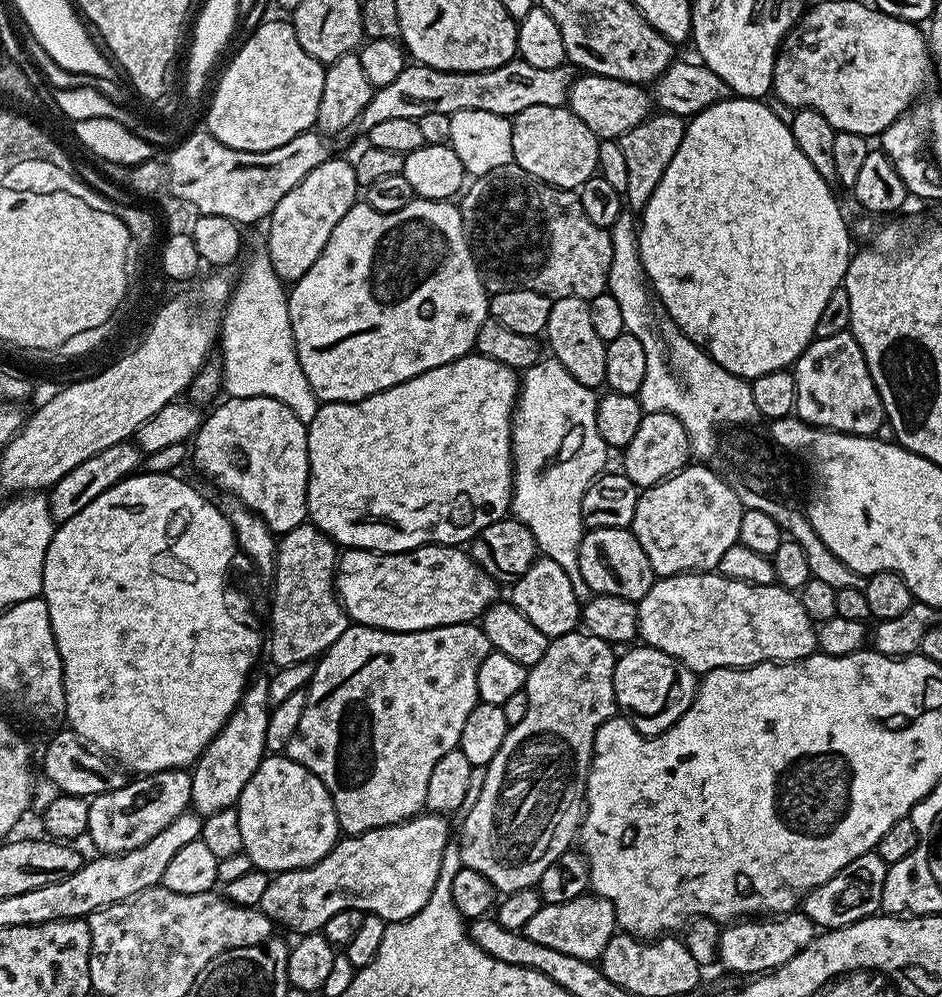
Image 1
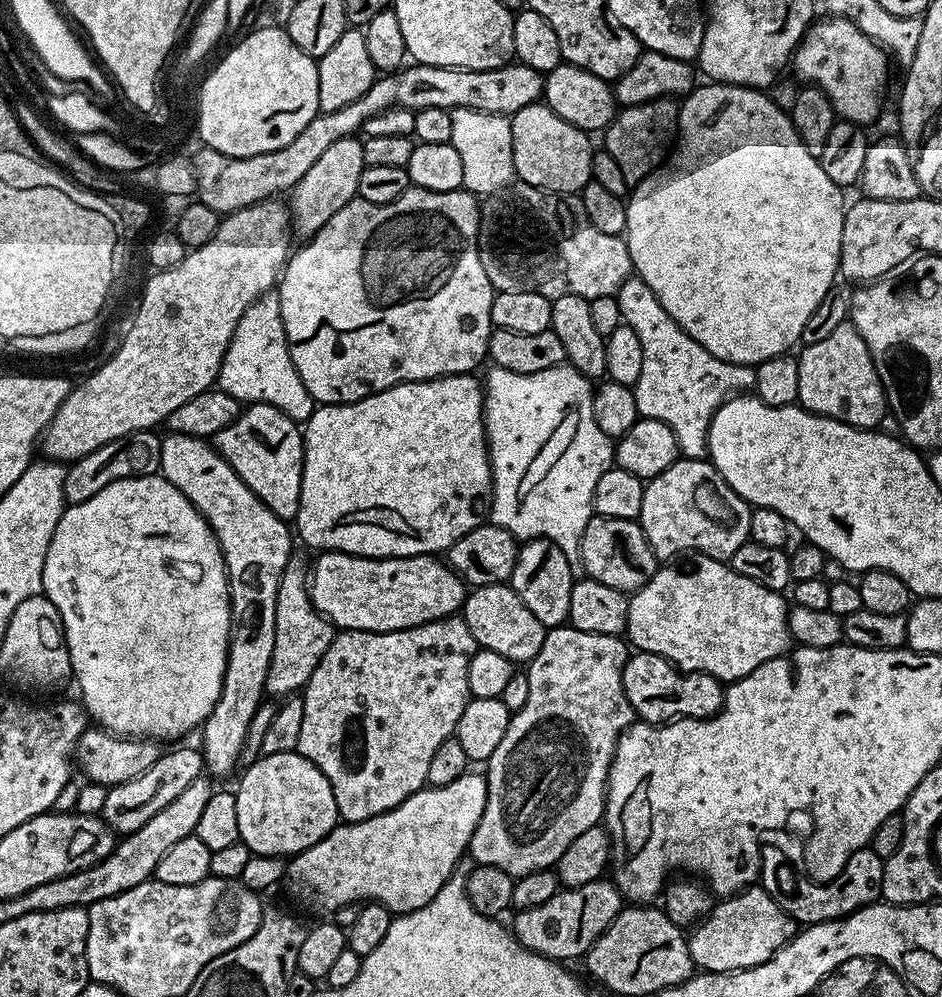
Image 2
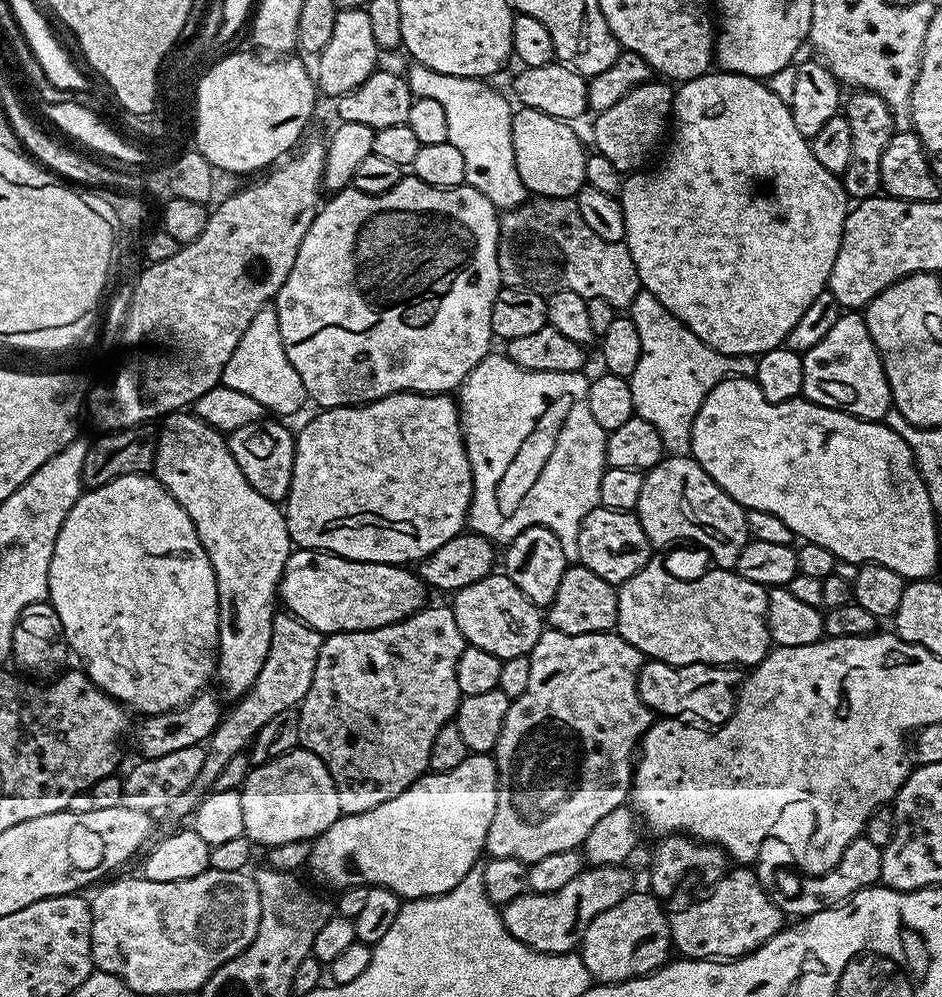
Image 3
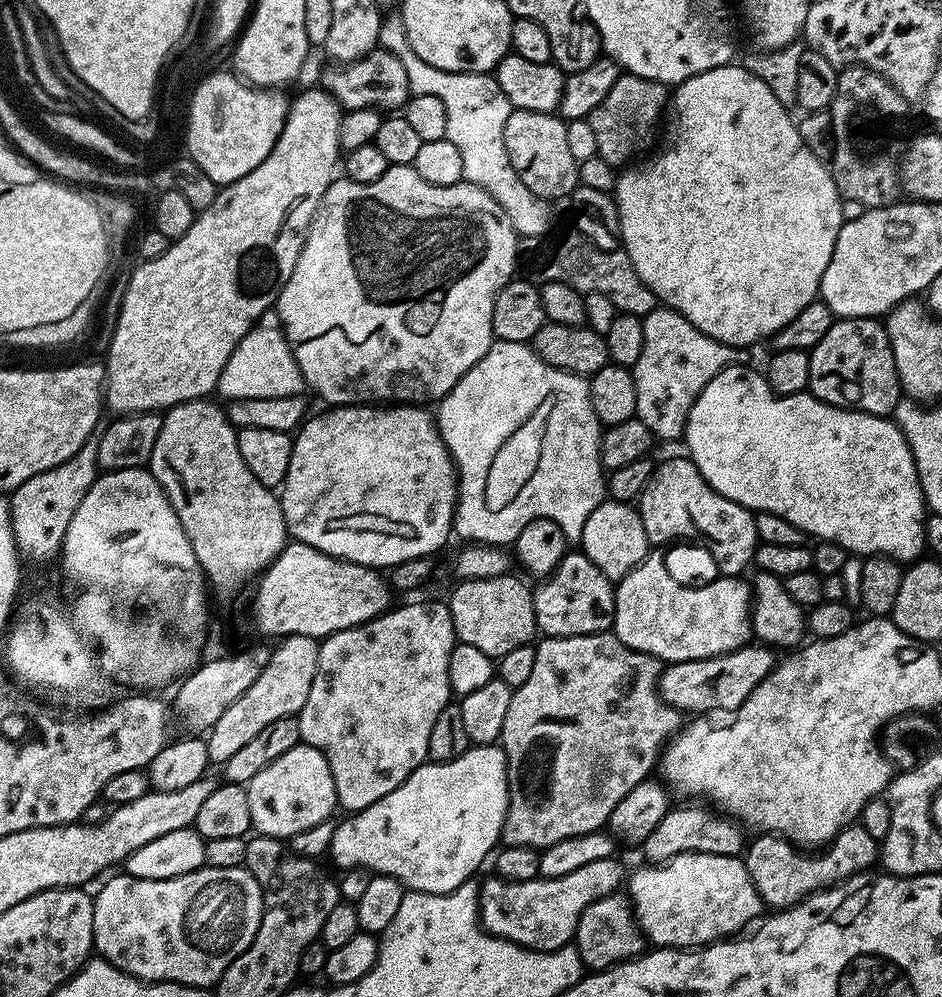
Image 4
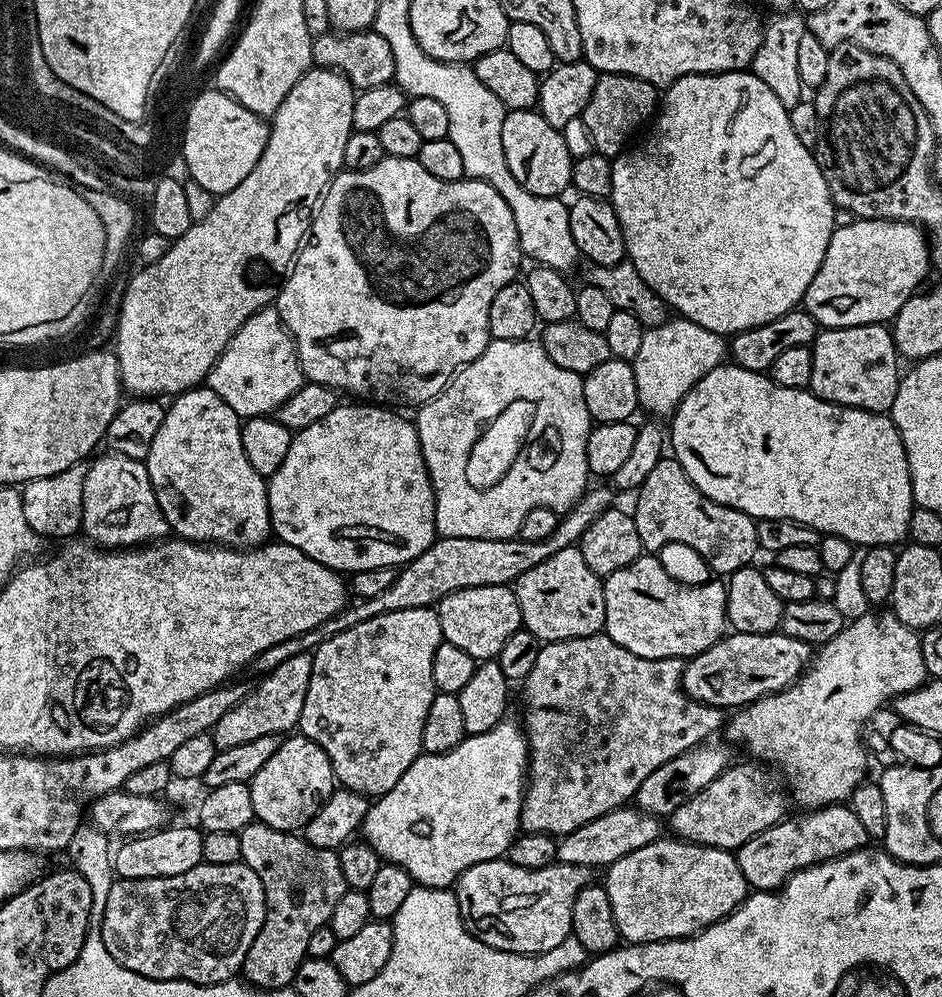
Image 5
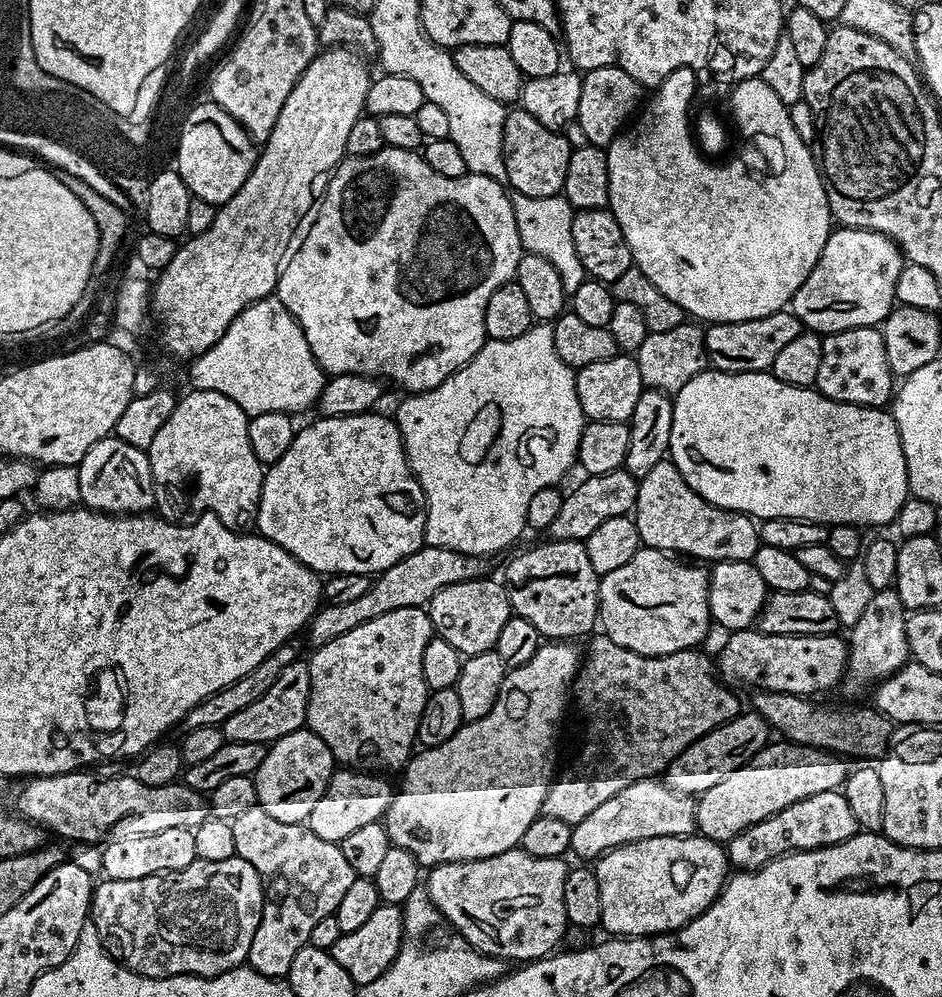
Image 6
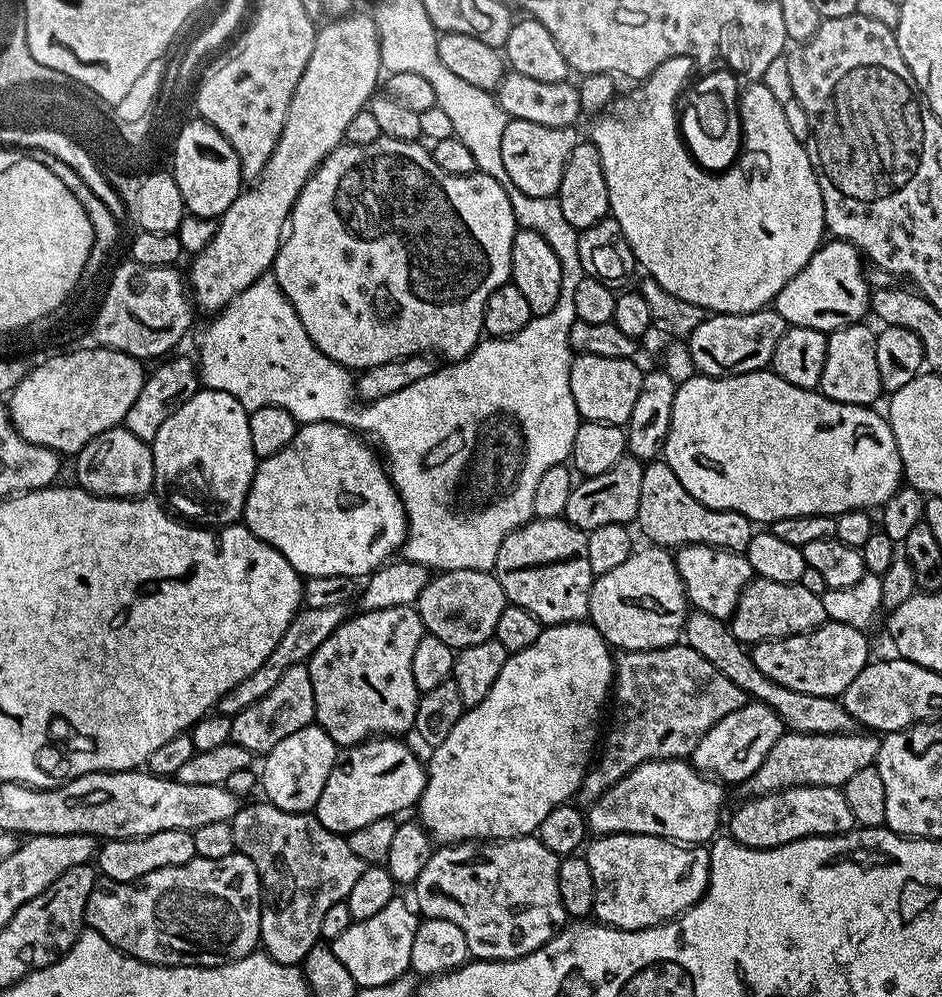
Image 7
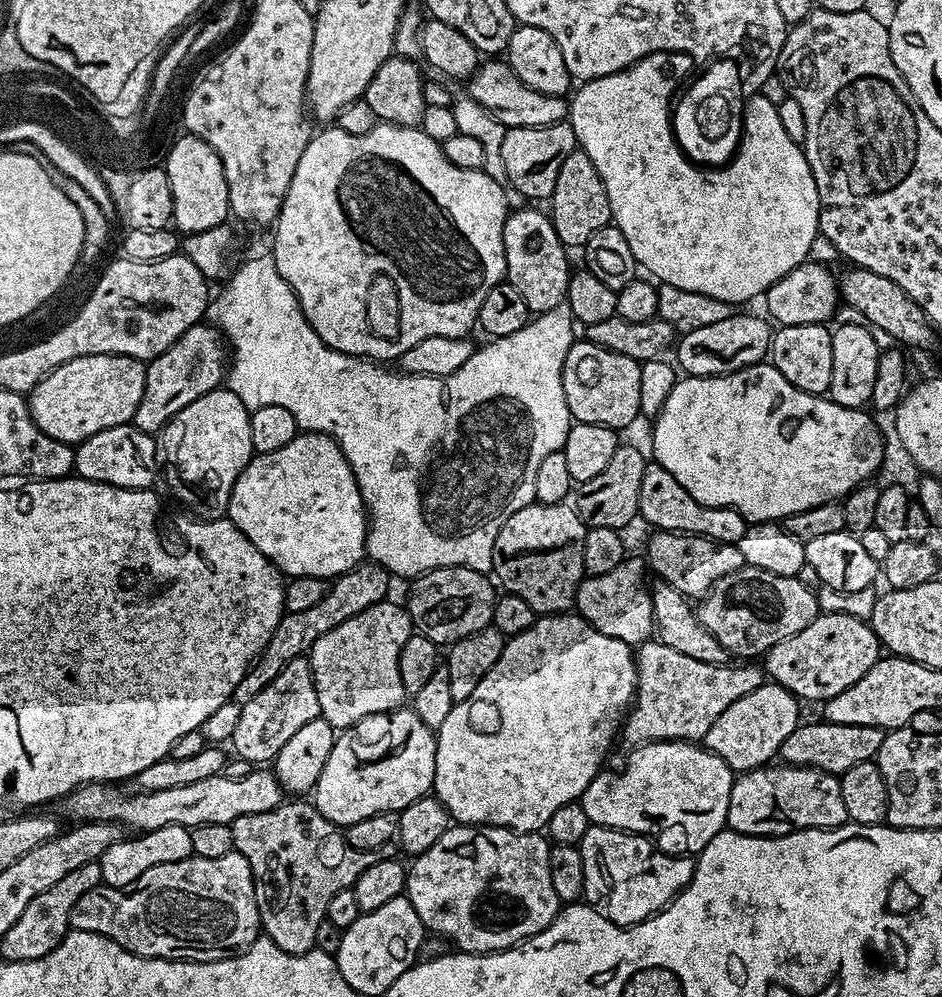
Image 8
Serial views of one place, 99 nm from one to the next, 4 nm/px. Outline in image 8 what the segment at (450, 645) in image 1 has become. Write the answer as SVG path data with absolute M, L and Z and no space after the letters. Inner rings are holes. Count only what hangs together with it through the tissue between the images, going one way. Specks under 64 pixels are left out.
M385 598L380 604L362 610L362 614L346 618L342 626L334 626L334 630L322 634L322 638L314 642L310 663L318 690L320 716L330 722L332 728L349 728L370 714L392 712L405 703L398 658L402 646L406 646L413 634L407 607L403 603L391 604L391 599Z

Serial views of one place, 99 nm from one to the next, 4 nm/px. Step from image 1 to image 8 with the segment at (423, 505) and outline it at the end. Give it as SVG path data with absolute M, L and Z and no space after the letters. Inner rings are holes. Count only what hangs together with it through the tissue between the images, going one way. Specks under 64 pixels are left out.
M301 431L282 450L253 455L250 463L238 474L230 494L227 519L285 577L323 576L335 578L348 572L365 559L364 543L368 537L368 514L350 462L331 436L323 432Z

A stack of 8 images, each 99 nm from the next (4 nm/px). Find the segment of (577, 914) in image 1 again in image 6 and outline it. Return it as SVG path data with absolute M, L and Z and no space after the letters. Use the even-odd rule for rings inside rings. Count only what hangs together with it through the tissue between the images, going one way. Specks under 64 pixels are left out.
M517 846L502 854L494 854L494 858L437 864L427 873L426 891L441 917L449 920L472 948L486 956L498 956L505 962L531 962L549 955L557 947L555 944L565 939L570 927L564 901L570 871L568 862L564 858L534 858Z

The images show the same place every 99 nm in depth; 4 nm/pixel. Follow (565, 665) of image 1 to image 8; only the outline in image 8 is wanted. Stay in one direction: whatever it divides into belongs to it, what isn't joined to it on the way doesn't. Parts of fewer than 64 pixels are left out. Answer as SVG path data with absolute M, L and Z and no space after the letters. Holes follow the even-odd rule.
M658 638L645 640L634 655L636 695L622 724L622 740L624 736L628 746L653 744L659 740L703 741L706 730L718 722L722 710L766 683L765 669L759 663L744 662L741 668L735 668L731 662L721 665L698 662L698 658L670 650L670 646Z

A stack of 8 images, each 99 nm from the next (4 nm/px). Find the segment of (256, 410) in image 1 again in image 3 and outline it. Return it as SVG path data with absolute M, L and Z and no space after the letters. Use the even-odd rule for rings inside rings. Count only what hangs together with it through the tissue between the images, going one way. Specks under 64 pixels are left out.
M265 418L258 422L250 422L250 426L241 426L226 436L230 454L234 454L238 470L246 474L246 482L250 482L250 486L254 486L258 494L277 502L287 501L296 453L294 432L284 424L287 423L276 418Z

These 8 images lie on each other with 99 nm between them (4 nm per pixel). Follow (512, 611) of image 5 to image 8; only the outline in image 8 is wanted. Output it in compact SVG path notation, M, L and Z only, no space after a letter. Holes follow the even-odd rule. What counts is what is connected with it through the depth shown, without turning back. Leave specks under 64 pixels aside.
M435 568L423 576L415 577L411 581L412 593L406 599L413 629L438 646L451 646L489 627L498 592L493 581L488 579L485 573L469 568Z

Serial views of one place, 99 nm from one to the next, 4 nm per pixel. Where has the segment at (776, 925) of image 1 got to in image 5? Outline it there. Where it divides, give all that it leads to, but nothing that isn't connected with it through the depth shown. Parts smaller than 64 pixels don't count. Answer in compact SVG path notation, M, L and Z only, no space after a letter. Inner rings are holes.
M679 838L650 842L642 846L642 850L634 850L618 858L618 862L609 864L603 876L602 887L610 898L610 910L614 910L619 939L629 944L683 940L685 936L695 936L702 929L726 919L750 894L746 878L742 870L738 870L736 857L729 849L689 844Z

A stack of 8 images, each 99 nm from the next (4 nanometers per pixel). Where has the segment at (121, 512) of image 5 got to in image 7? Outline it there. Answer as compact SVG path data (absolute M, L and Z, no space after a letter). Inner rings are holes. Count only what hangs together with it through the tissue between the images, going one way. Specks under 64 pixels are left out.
M126 427L111 428L94 438L85 448L75 453L76 480L79 487L95 496L117 496L127 500L133 496L147 496L154 488L152 449Z

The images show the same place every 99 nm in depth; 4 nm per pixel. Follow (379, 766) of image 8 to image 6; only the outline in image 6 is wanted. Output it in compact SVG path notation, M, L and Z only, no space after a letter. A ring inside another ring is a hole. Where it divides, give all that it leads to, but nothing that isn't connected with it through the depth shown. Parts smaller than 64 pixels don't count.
M347 766L333 771L322 798L318 798L314 810L310 810L306 821L308 828L314 830L318 838L326 838L326 842L339 844L352 831L380 820L387 812L394 795L393 785L388 785L380 776L383 775L373 774L368 770L353 770Z

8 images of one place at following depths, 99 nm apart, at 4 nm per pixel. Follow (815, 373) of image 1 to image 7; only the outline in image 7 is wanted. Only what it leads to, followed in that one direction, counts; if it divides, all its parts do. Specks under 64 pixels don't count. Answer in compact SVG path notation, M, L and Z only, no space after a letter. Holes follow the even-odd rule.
M864 322L847 324L844 328L827 333L826 366L822 366L818 390L834 402L872 406L884 392L882 378L878 374L876 332L868 329L866 325Z

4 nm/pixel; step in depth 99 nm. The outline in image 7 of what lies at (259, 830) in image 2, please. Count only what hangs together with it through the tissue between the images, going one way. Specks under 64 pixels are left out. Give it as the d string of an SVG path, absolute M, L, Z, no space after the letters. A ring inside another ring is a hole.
M313 722L302 730L294 730L290 738L282 738L278 746L274 746L263 757L264 769L259 769L258 780L267 803L278 806L278 810L287 812L311 813L316 807L318 798L322 798L322 790L326 786L326 778L330 778L330 770L338 755L338 745Z

